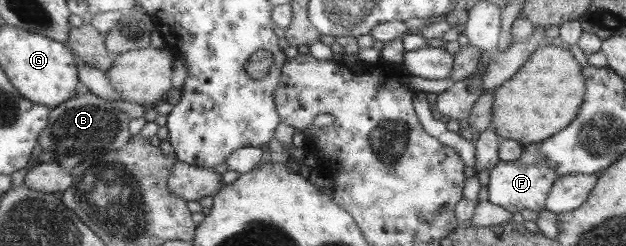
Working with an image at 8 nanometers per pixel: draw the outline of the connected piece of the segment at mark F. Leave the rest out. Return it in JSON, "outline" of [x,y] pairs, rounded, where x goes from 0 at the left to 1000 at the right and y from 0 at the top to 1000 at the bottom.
{"outline":[[[863,577],[837,585],[837,622],[827,654],[802,654],[783,695],[780,805],[786,825],[824,866],[834,850],[863,858],[871,850],[871,809],[875,801],[883,744],[893,711],[871,663],[863,634]]]}

